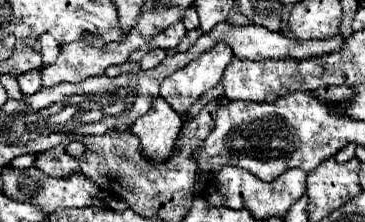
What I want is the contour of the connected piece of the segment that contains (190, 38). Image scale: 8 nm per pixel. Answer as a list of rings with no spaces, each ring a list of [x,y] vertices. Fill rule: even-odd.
[[[201,28],[187,32],[187,34],[185,34],[185,38],[181,40],[181,44],[177,46],[177,50],[179,50],[179,52],[187,52],[187,50],[189,50],[189,48],[191,48],[191,46],[197,42],[197,38],[199,38],[201,34],[203,34],[203,30],[201,30]]]

